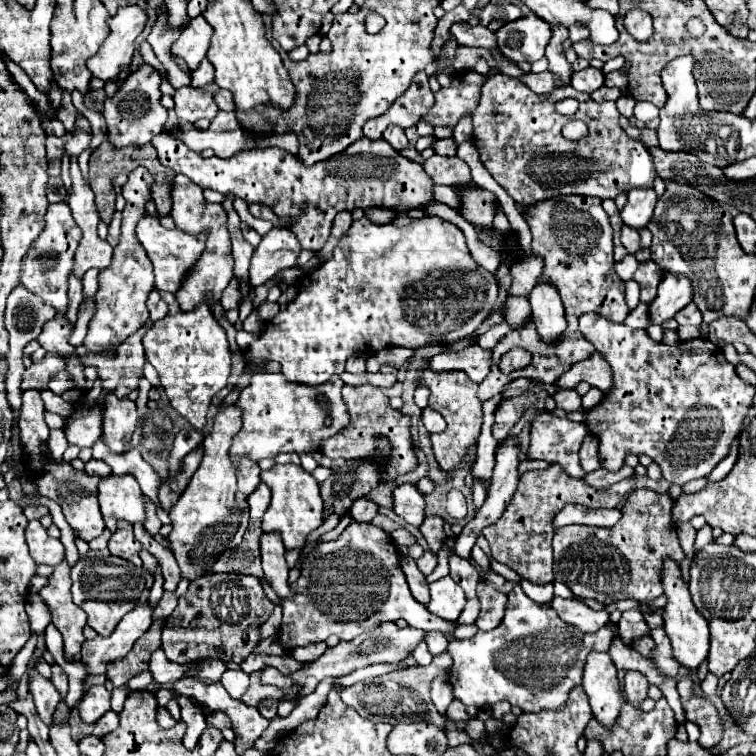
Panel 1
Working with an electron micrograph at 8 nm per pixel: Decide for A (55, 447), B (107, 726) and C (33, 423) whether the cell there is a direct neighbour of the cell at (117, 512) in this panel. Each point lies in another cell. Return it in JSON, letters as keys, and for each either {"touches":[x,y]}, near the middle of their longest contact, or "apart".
{"A":"apart","B":"apart","C":{"touches":[99,504]}}

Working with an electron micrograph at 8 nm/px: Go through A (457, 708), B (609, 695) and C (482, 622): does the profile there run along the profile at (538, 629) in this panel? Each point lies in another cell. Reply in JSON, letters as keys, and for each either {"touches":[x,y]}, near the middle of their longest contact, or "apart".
{"A":{"touches":[466,705]},"B":{"touches":[583,668]},"C":{"touches":[500,621]}}

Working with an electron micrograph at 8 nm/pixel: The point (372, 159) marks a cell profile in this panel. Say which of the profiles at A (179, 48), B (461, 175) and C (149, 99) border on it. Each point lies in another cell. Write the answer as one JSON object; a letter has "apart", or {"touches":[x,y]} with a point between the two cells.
{"A":"apart","B":{"touches":[428,174]},"C":{"touches":[156,135]}}

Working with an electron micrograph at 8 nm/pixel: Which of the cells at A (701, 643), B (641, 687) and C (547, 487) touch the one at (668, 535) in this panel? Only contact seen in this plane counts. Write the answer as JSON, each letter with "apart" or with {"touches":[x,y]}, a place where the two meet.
{"A":{"touches":[662,571]},"B":"apart","C":{"touches":[552,555]}}

